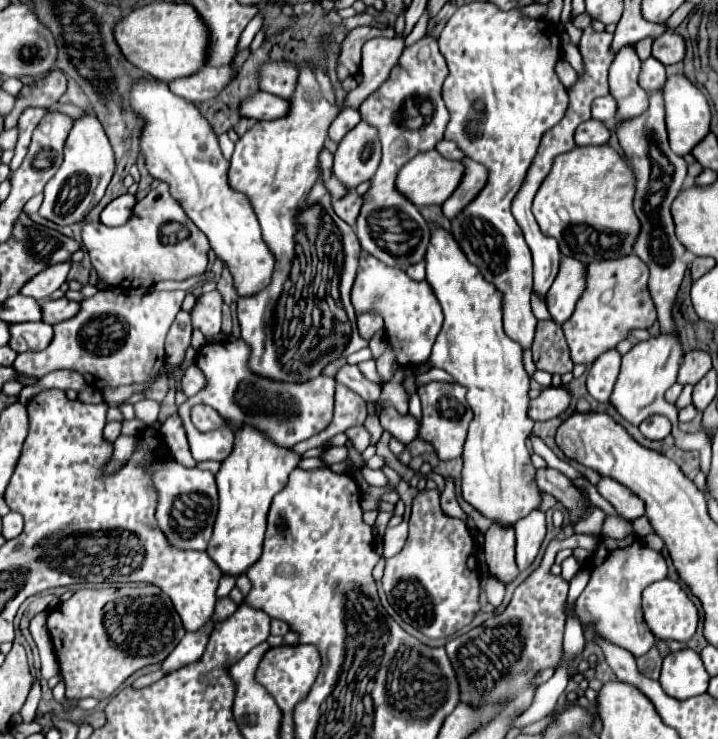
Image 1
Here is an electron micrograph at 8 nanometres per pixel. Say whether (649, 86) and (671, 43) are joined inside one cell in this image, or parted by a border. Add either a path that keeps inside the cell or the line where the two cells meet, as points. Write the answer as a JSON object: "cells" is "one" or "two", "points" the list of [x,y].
{"cells":"two","points":[[651,57],[657,58],[658,62],[661,62],[665,67],[669,69]]}

